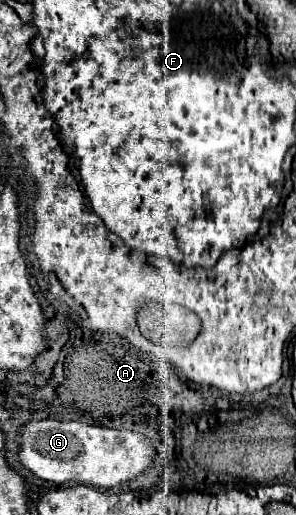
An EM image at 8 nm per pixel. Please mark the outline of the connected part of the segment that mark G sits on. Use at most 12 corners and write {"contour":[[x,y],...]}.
{"contour":[[31,421],[21,463],[57,485],[111,489],[157,457],[137,431]]}

